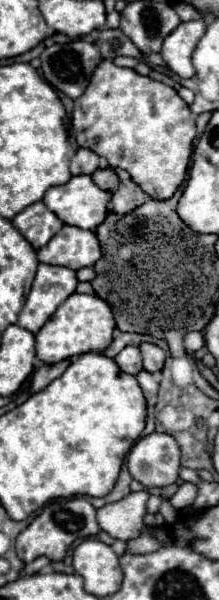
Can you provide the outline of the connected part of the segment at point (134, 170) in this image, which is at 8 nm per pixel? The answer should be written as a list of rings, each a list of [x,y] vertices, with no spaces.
[[[104,60],[94,70],[86,92],[74,102],[72,132],[80,148],[90,148],[98,156],[106,158],[112,168],[124,168],[132,180],[154,200],[168,200],[184,182],[188,162],[192,156],[192,140],[196,136],[196,124],[188,104],[178,92],[148,76],[140,76],[132,68],[120,68],[110,60]]]

